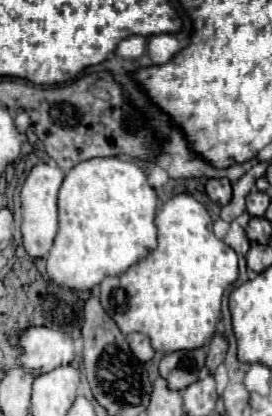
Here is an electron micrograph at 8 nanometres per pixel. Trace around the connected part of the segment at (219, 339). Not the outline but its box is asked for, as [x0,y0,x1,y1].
[206,333,228,373]

